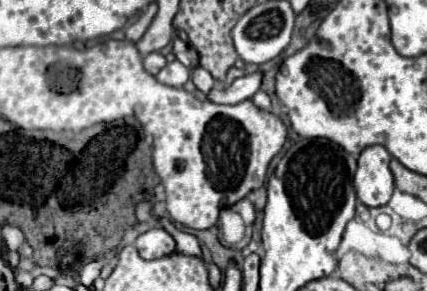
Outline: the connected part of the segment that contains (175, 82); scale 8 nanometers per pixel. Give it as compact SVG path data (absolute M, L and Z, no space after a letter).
M173 60L171 64L167 64L157 76L155 76L161 84L173 86L173 88L181 88L189 78L191 78L191 70L187 66L183 66L179 60Z

